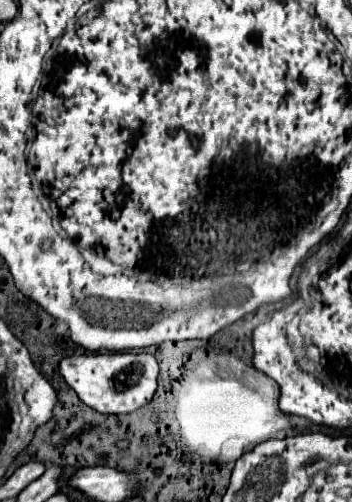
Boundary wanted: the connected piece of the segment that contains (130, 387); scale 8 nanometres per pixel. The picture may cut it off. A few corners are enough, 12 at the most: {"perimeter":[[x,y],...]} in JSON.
{"perimeter":[[150,353],[64,357],[60,373],[98,413],[152,401]]}

